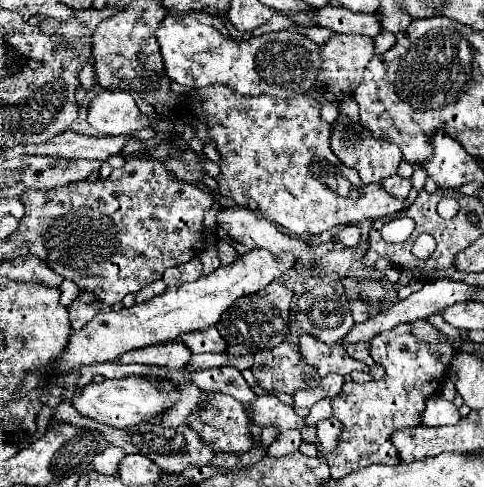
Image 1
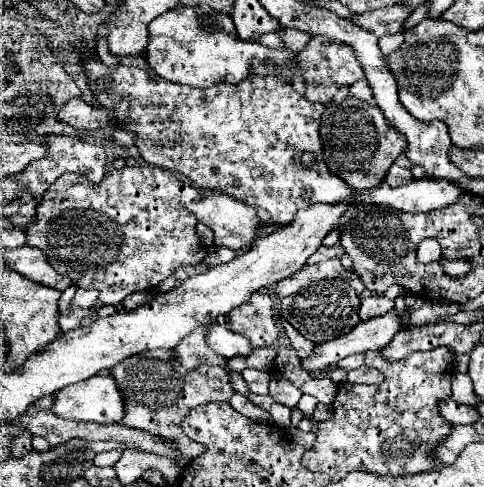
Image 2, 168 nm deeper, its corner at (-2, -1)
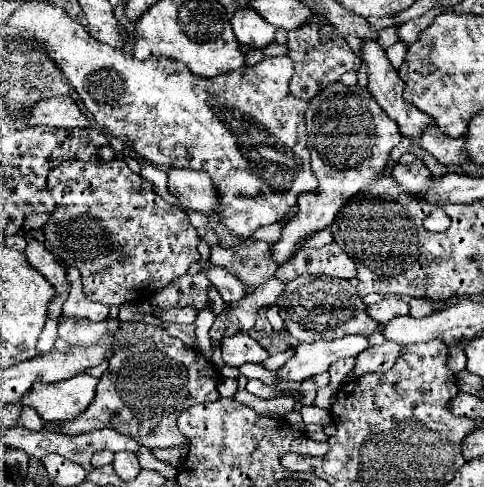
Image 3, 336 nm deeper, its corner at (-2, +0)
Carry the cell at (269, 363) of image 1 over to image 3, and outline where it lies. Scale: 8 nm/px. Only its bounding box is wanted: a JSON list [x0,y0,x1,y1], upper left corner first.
[300,379,316,405]

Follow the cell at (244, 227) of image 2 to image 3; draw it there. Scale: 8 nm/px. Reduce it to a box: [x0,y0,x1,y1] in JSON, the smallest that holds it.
[168,169,220,217]

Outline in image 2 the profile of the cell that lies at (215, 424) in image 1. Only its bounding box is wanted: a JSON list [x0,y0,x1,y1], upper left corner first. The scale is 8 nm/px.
[110,350,234,460]

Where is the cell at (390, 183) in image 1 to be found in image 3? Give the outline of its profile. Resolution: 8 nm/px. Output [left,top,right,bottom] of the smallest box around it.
[392,163,430,193]

